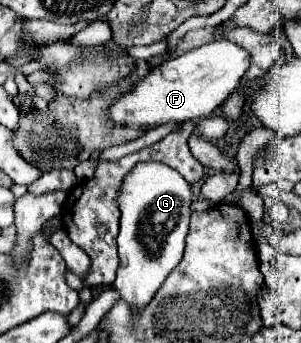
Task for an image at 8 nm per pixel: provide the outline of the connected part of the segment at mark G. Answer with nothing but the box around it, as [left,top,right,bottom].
[114,162,192,310]

